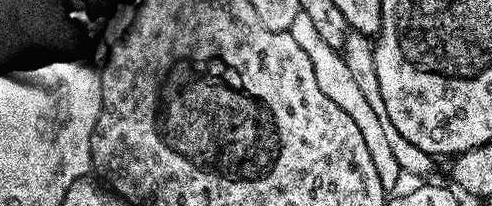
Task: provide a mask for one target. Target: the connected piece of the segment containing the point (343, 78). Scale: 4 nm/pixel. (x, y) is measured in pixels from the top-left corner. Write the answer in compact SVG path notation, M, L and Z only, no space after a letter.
M308 21L294 22L289 33L296 40L296 44L300 44L300 48L304 48L304 52L308 52L308 60L312 60L312 68L316 71L316 81L319 82L324 96L328 96L328 100L332 100L340 108L344 108L344 112L348 112L348 116L352 116L356 128L360 128L360 136L364 136L364 144L372 156L372 164L376 164L376 172L380 172L380 180L383 186L393 188L398 182L398 176L400 177L396 158L392 154L391 145L388 144L379 117L373 112L368 100L364 100L359 85L356 84L355 80L352 80L352 73L349 72L343 55L339 51L333 50L320 36L320 32L316 32L316 27Z

